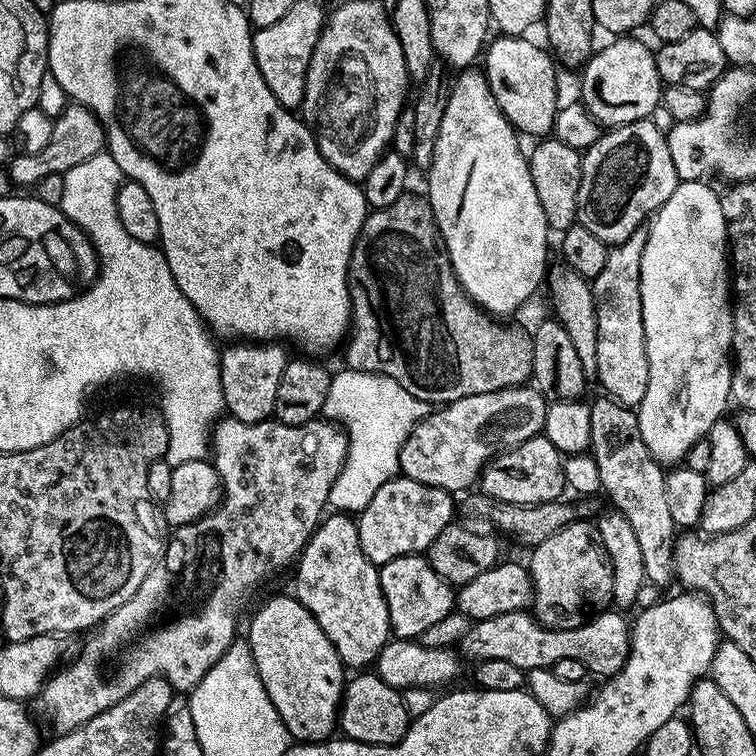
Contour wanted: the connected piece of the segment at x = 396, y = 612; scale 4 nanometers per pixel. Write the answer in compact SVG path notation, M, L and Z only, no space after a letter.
M423 555L403 556L394 558L394 562L379 565L380 585L386 598L386 610L390 618L390 632L393 637L415 641L423 632L430 630L434 622L442 622L446 614L454 611L454 588L447 584L442 577L428 565Z

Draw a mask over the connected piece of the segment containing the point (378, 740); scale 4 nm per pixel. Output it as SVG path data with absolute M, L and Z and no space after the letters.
M364 670L345 683L344 699L340 702L338 728L349 740L363 744L397 744L406 734L410 717L403 704L401 689L387 685L372 670Z

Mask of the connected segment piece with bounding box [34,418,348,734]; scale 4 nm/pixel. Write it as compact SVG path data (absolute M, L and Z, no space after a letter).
M231 418L221 419L210 433L210 463L215 466L216 472L220 475L220 486L222 489L220 503L212 509L209 515L175 529L167 537L160 559L156 561L152 571L146 574L146 578L142 578L142 586L138 586L138 590L134 590L134 594L125 604L114 609L108 617L100 621L95 628L91 629L83 637L83 639L85 638L84 645L81 646L80 653L73 658L72 664L66 665L67 663L65 663L63 666L57 667L49 675L48 679L45 680L39 690L39 695L35 697L34 705L36 704L37 708L35 708L35 711L37 713L40 711L52 723L53 733L63 734L80 728L86 722L90 722L90 718L94 718L98 714L110 710L110 706L122 702L122 698L126 698L131 692L138 690L138 686L142 686L142 682L147 680L159 678L166 681L177 693L191 693L192 689L199 684L200 679L210 670L210 666L214 666L218 662L218 658L237 639L236 615L240 612L240 603L248 596L248 588L254 587L259 580L266 579L275 568L284 568L288 563L289 567L299 557L301 550L304 548L304 543L312 536L312 531L320 523L326 509L329 507L328 495L330 494L330 486L336 481L344 465L347 453L347 432L339 424L327 418L317 418L310 422L302 422L298 426L284 424L275 418L269 418L262 422L242 422L241 420L233 420Z

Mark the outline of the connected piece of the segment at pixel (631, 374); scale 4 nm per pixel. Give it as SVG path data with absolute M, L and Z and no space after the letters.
M642 226L626 238L626 242L609 247L606 266L602 266L602 274L590 281L594 294L594 306L598 318L598 370L595 379L607 395L613 396L628 408L635 409L646 398L646 382L648 381L648 363L646 362L646 334L642 326L642 296L640 294L640 267L642 266L642 250L648 237L647 227Z

